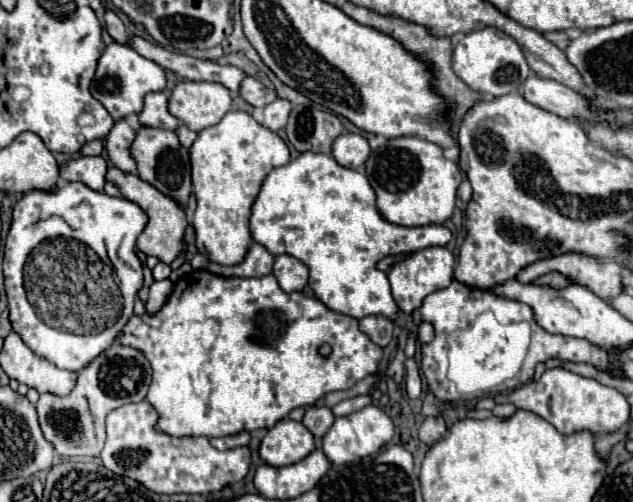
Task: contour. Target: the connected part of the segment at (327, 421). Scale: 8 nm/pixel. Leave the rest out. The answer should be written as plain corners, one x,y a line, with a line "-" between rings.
310,406
310,408
306,408
304,420
302,420
302,424
314,434
316,440
320,440
322,434
326,434
326,430
332,426
332,422
334,422
334,414
328,406

